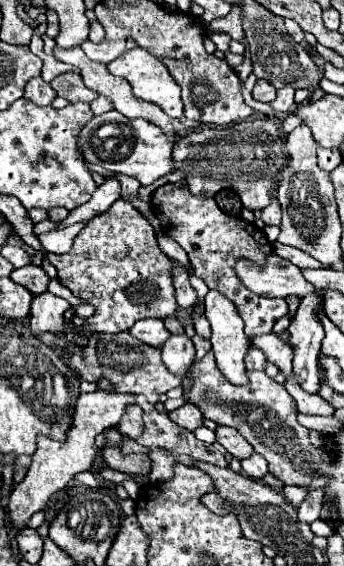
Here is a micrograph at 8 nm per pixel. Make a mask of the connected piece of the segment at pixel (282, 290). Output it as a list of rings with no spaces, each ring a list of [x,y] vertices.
[[[269,254],[265,266],[257,266],[251,260],[239,260],[235,272],[239,280],[259,296],[287,298],[293,294],[297,298],[305,298],[307,294],[317,292],[315,286],[303,278],[297,266],[277,254]]]

